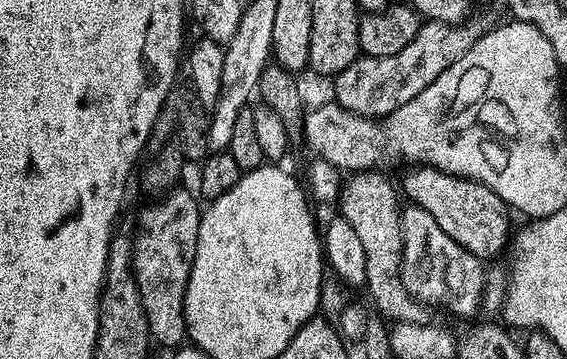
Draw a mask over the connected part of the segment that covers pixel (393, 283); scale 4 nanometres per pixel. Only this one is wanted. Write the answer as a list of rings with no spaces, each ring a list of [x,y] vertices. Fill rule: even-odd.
[[[382,170],[353,173],[343,183],[340,193],[340,216],[356,230],[367,258],[365,291],[370,291],[373,307],[379,316],[394,324],[426,324],[426,312],[402,284],[402,208],[400,192]]]

